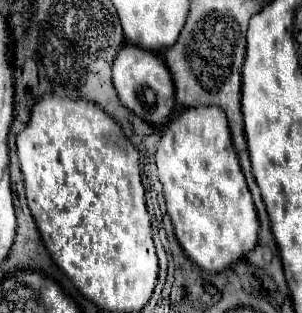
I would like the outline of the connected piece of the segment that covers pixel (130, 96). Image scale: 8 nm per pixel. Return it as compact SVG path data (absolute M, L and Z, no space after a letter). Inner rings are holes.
M124 45L112 65L112 81L118 91L118 97L124 107L128 107L132 113L136 113L140 119L144 119L148 125L162 125L164 119L170 117L174 109L174 85L172 75L168 73L168 67L162 59L158 59L154 53L144 51L136 45Z

